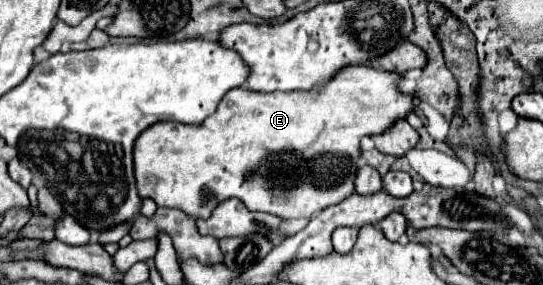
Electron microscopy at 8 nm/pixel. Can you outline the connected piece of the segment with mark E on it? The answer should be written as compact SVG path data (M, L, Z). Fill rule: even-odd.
M353 65L343 69L339 75L335 75L327 85L313 89L313 91L271 91L271 95L259 95L259 91L247 91L243 87L235 87L225 93L225 97L219 101L217 111L207 117L201 125L183 125L183 123L155 123L155 127L147 127L143 135L135 141L133 151L133 163L135 163L135 179L137 179L137 191L139 197L151 197L159 207L177 207L185 211L187 215L199 219L209 217L213 207L229 197L239 197L249 211L265 211L271 215L277 215L281 219L309 219L315 213L323 211L325 207L337 205L343 199L347 199L351 193L355 193L355 175L357 175L357 163L359 161L359 141L365 135L381 133L391 127L391 123L397 123L399 119L405 119L407 113L413 113L415 109L415 97L409 93L399 91L399 73L389 71L375 71L371 65Z

